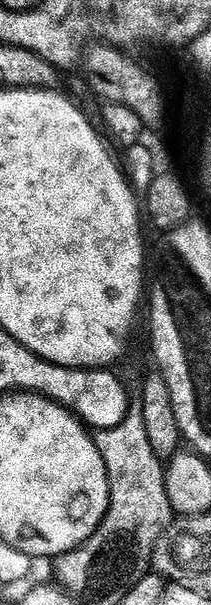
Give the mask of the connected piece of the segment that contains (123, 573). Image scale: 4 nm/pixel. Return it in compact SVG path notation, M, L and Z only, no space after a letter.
M140 400L128 403L126 418L117 427L100 429L95 436L95 445L102 454L106 463L107 477L109 478L109 506L105 518L99 528L89 537L81 551L87 559L87 570L91 578L103 580L119 580L121 589L131 588L136 581L142 579L152 571L151 556L155 553L157 542L171 525L173 513L169 494L165 486L165 464L160 453L153 450L143 416L143 404Z

